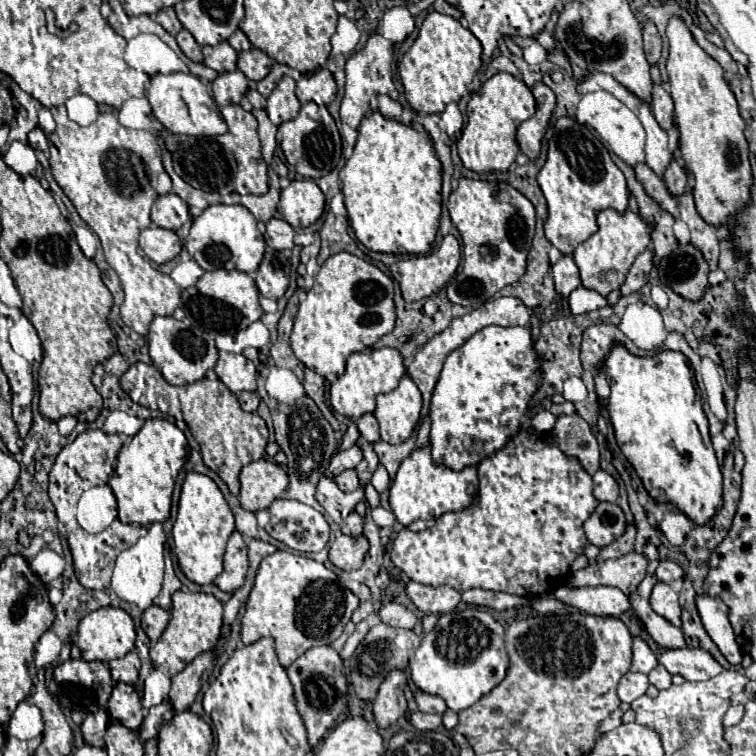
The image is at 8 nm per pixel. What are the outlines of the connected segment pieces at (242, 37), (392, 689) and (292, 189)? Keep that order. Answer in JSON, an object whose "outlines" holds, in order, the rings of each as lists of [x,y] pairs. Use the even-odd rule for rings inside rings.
{"outlines":[[[[236,30],[236,32],[228,38],[228,44],[230,44],[236,52],[242,52],[242,50],[250,50],[250,48],[252,48],[250,40],[246,38],[246,34],[244,34],[242,30]]],[[[392,670],[392,674],[388,674],[388,678],[382,682],[372,706],[374,722],[378,728],[390,728],[400,716],[406,714],[404,684],[406,674],[402,670]]],[[[292,180],[280,194],[280,212],[292,228],[306,228],[324,212],[324,194],[312,180]]]]}

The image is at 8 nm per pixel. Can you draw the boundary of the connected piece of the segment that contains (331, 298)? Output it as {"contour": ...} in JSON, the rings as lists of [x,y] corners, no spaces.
{"contour":[[[338,252],[330,256],[298,306],[290,346],[294,356],[320,376],[344,374],[346,358],[352,352],[370,348],[378,338],[388,334],[396,322],[394,282],[374,264],[350,254]]]}

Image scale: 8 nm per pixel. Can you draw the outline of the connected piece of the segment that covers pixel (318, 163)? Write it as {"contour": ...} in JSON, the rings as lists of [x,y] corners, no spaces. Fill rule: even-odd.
{"contour":[[[314,102],[304,104],[300,114],[294,120],[280,124],[276,140],[286,156],[286,162],[290,166],[294,166],[296,174],[300,174],[304,178],[318,180],[318,178],[326,176],[338,164],[338,160],[342,156],[340,134],[338,134],[334,118],[328,114],[328,110],[324,110],[324,114],[322,114],[320,106],[316,106]]]}

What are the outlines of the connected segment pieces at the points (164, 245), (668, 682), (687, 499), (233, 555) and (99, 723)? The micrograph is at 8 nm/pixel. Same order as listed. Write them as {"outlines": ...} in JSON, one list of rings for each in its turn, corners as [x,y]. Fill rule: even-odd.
{"outlines":[[[[152,224],[140,232],[140,248],[152,262],[164,264],[180,254],[182,242],[178,240],[176,232]]],[[[658,664],[658,666],[648,674],[648,678],[650,678],[650,684],[654,684],[658,690],[664,690],[664,688],[672,686],[672,674],[670,674],[662,664]]],[[[614,344],[608,358],[604,360],[604,368],[610,382],[608,412],[618,446],[626,460],[636,468],[648,494],[656,502],[676,504],[684,514],[702,512],[706,520],[712,518],[712,514],[716,514],[720,508],[722,474],[714,450],[704,444],[694,420],[688,414],[690,404],[694,404],[696,398],[688,358],[674,350],[662,350],[656,356],[634,356],[622,344]]],[[[234,530],[228,538],[228,548],[224,554],[224,570],[214,580],[224,592],[234,592],[244,584],[246,572],[248,572],[246,552],[248,552],[248,548],[246,548],[242,534],[238,530]]],[[[96,710],[90,712],[84,722],[82,722],[82,734],[86,744],[96,746],[96,748],[104,748],[104,732],[108,728],[108,714],[106,710]]]]}

